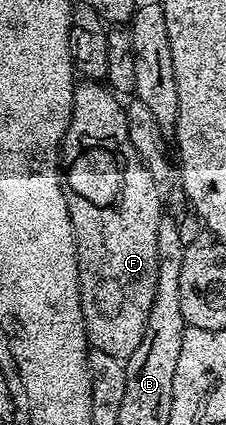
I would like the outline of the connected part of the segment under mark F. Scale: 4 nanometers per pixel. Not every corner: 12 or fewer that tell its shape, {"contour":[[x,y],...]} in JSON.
{"contour":[[77,84],[62,180],[88,344],[126,359],[158,287],[157,178]]}

